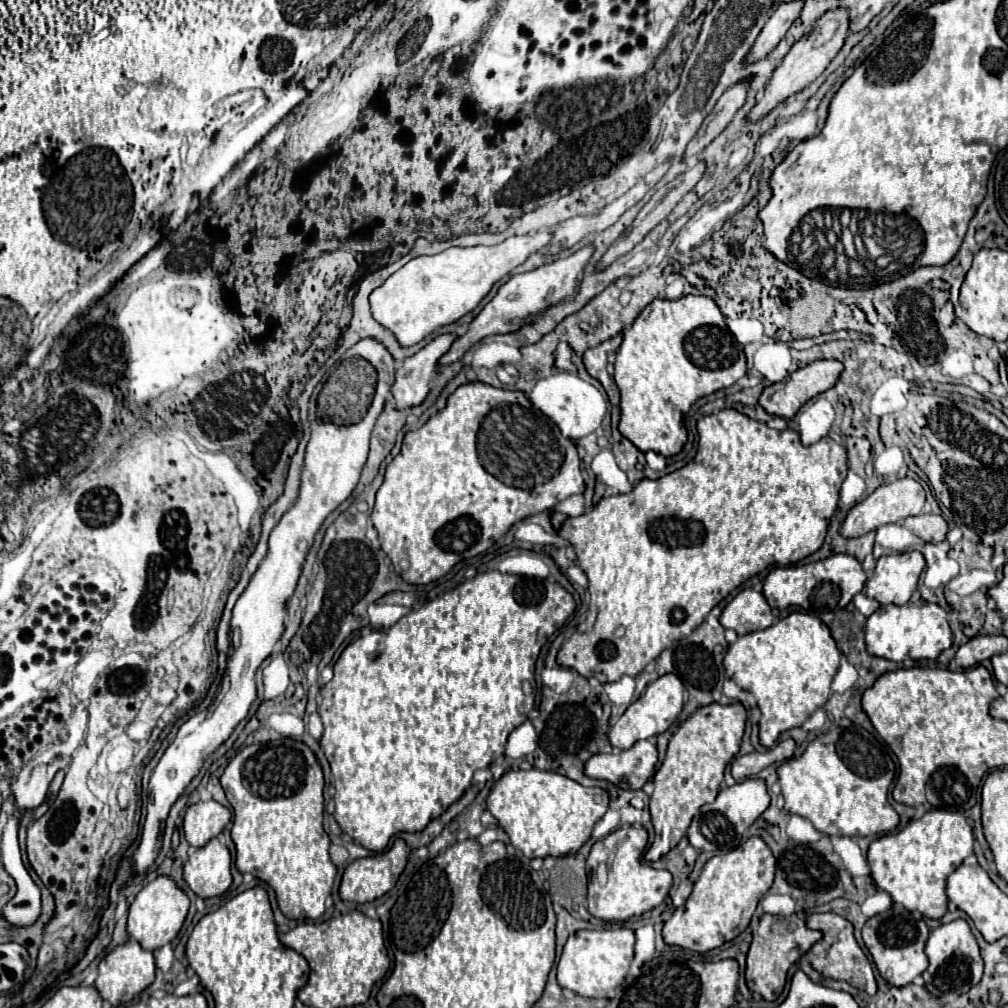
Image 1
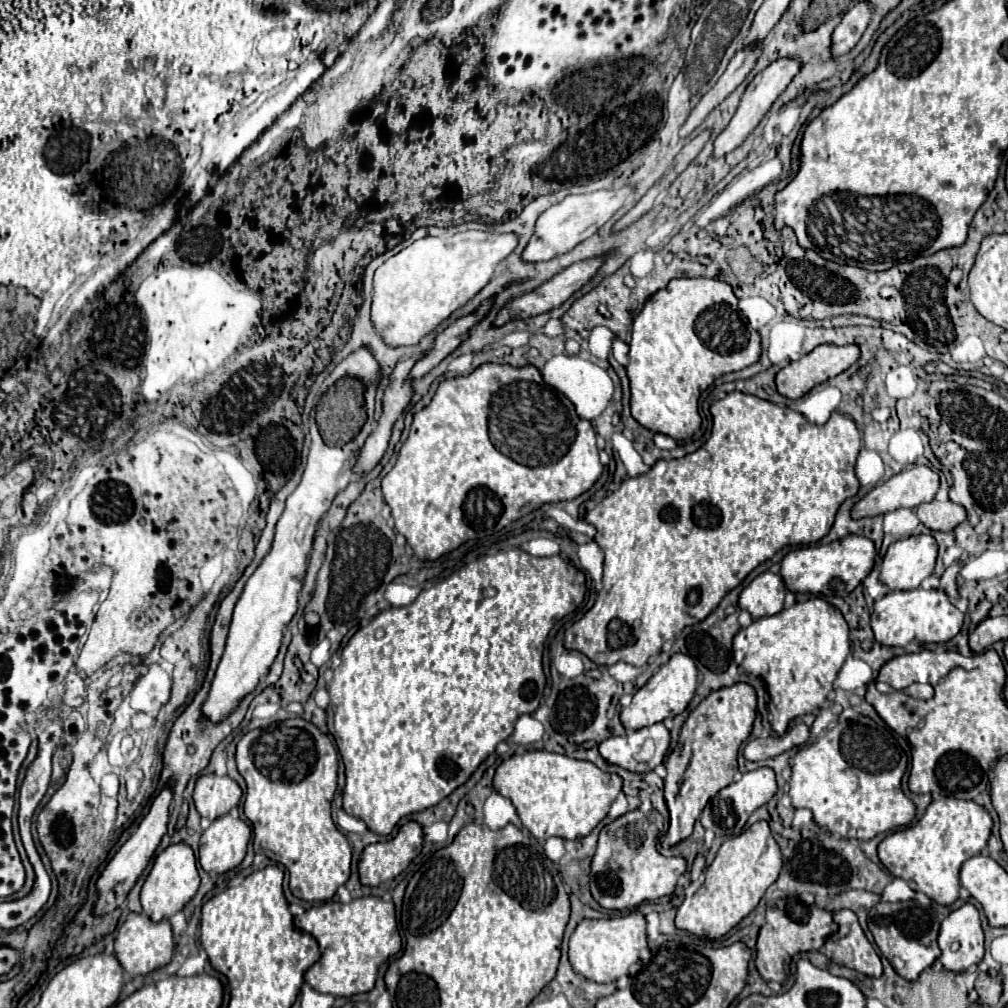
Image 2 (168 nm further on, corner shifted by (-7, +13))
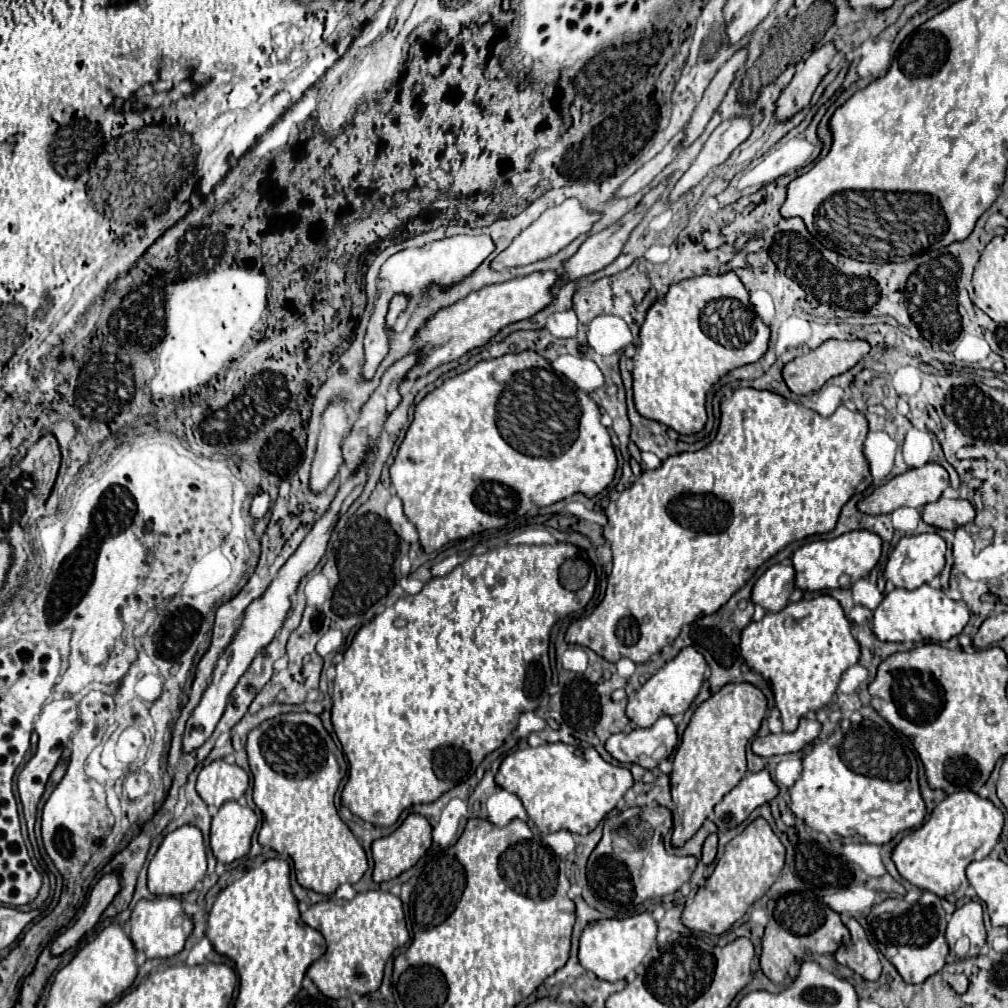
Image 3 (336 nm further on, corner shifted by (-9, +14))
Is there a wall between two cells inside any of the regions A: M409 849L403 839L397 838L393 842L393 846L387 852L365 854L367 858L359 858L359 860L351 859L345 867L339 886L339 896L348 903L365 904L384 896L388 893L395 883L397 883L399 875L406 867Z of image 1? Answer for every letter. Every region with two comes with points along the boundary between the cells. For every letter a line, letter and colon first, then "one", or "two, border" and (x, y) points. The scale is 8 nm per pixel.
A: one

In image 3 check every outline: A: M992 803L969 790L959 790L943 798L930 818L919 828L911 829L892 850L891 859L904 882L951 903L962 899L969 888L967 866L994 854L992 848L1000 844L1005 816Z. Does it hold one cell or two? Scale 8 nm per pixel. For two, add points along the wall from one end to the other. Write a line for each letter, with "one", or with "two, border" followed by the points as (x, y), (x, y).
A: one

